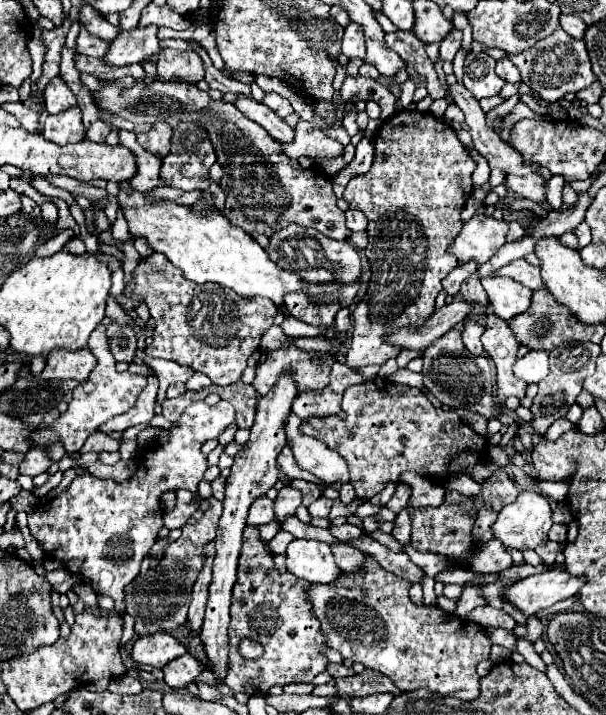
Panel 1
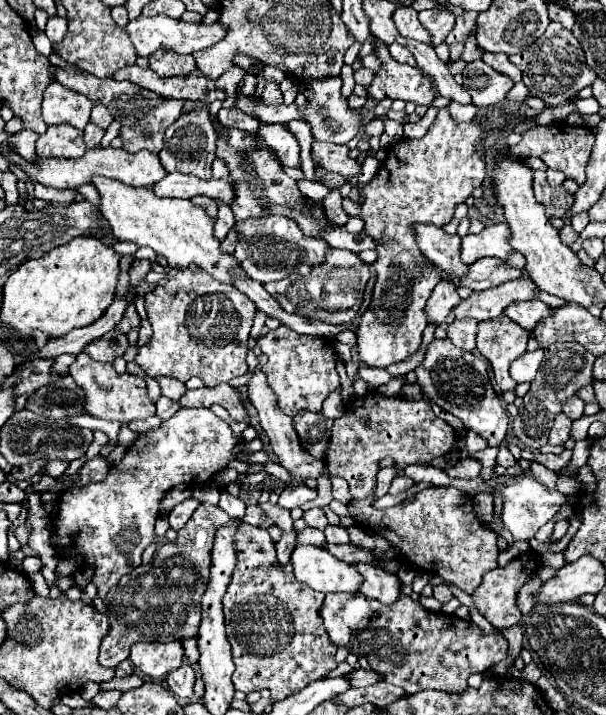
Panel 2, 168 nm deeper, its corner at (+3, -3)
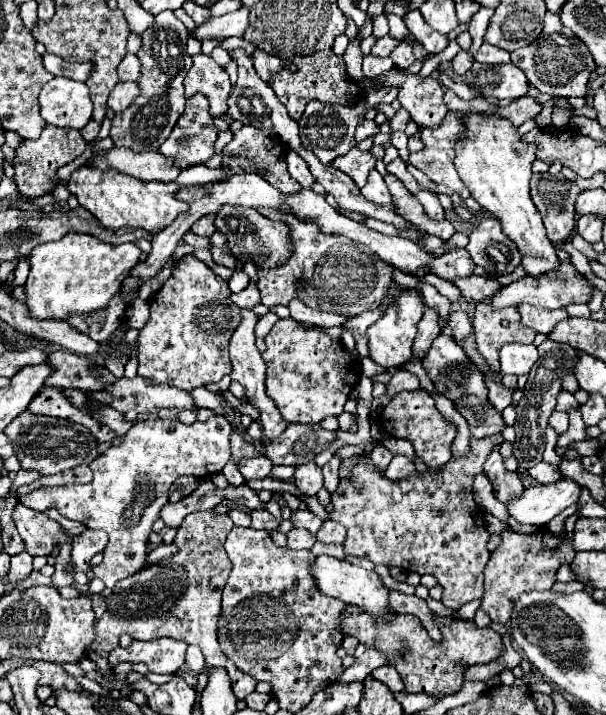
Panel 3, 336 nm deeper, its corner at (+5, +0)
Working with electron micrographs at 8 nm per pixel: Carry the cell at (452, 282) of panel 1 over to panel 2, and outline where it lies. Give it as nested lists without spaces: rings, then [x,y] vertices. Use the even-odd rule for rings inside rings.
[[[440,281],[440,283],[434,287],[434,291],[432,291],[432,295],[430,295],[428,303],[426,303],[426,319],[428,319],[428,323],[430,323],[430,325],[442,325],[442,323],[446,321],[448,313],[450,313],[460,301],[462,301],[462,299],[458,297],[454,285],[446,285],[444,281]]]

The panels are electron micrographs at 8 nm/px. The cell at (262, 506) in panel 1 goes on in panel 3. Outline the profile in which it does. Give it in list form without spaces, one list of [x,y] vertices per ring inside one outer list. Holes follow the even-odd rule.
[[[252,510],[250,516],[252,516],[252,524],[250,526],[256,528],[256,530],[272,532],[272,530],[278,528],[278,520],[270,512],[266,512],[266,510]]]

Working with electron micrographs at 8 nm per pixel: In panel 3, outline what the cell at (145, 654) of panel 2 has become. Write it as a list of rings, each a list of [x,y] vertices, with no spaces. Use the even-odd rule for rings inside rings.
[[[158,638],[158,640],[132,640],[128,648],[114,648],[110,652],[110,666],[114,668],[118,662],[144,662],[150,672],[156,674],[174,674],[182,668],[186,654],[186,644],[180,640]]]

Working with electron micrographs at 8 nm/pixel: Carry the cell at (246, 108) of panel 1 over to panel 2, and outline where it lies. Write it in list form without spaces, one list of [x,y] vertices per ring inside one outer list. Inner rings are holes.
[[[260,125],[258,135],[276,149],[278,159],[284,167],[300,167],[300,145],[286,125]]]

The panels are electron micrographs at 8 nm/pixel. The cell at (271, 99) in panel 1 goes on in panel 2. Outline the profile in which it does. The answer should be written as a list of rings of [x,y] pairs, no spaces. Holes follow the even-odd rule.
[[[266,81],[262,99],[264,99],[266,105],[280,105],[280,103],[282,103],[282,93],[280,93],[276,81]]]

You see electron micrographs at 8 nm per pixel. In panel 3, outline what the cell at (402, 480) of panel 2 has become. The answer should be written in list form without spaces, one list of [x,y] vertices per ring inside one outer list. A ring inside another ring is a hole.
[[[394,456],[392,462],[390,462],[390,466],[386,468],[384,476],[388,480],[392,480],[392,482],[398,482],[398,480],[404,480],[404,478],[412,476],[414,472],[416,472],[416,468],[414,468],[414,462],[410,458],[406,458],[406,456]]]

